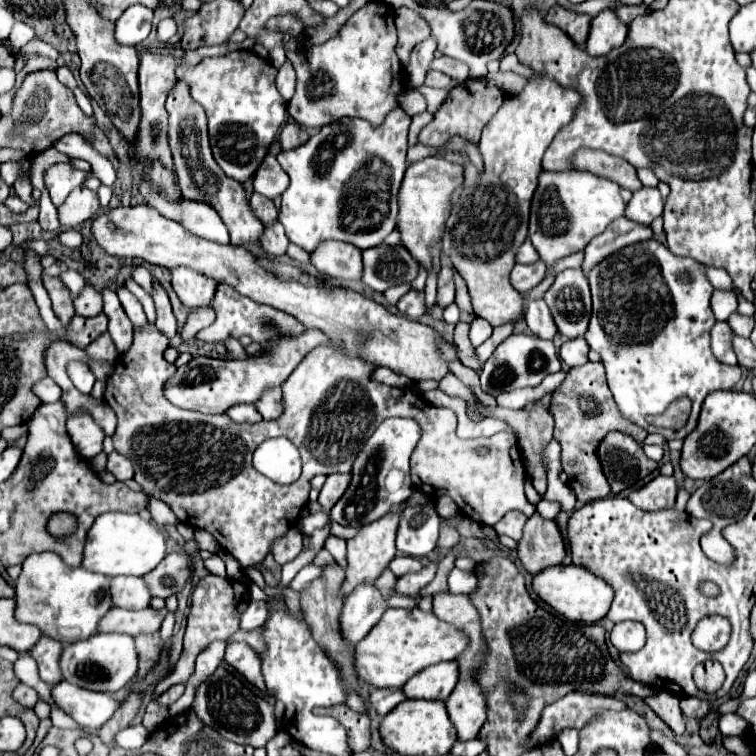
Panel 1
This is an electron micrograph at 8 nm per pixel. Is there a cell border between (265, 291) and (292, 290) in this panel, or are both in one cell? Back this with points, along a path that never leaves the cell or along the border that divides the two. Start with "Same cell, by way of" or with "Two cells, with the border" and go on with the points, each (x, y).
Same cell, by way of (278, 294)

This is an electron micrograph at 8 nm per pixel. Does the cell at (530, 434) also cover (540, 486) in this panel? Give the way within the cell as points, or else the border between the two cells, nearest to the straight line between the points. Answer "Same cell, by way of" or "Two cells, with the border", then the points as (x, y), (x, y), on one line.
Same cell, by way of (533, 460)

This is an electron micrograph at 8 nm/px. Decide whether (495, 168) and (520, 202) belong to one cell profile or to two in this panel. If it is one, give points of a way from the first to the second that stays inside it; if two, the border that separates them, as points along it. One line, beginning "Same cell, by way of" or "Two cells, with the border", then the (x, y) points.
Same cell, by way of (516, 202)

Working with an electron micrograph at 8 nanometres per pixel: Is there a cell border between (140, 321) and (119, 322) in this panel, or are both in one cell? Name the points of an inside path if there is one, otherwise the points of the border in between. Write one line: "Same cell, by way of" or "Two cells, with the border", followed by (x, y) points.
Two cells, with the border (116, 291), (134, 331)

